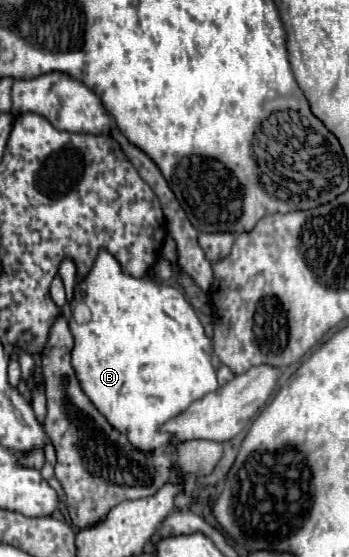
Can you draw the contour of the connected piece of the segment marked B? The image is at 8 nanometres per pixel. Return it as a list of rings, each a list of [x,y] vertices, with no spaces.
[[[100,249],[92,269],[78,283],[76,295],[70,303],[76,303],[78,299],[86,299],[86,305],[92,311],[92,319],[84,325],[70,319],[70,331],[74,337],[72,367],[80,387],[96,409],[104,413],[104,417],[108,417],[108,421],[120,429],[136,449],[154,451],[164,447],[170,437],[160,433],[160,427],[188,409],[190,403],[218,389],[216,369],[212,365],[212,343],[204,335],[196,311],[178,287],[156,283],[154,279],[136,279],[124,273],[122,265],[106,249]]]

